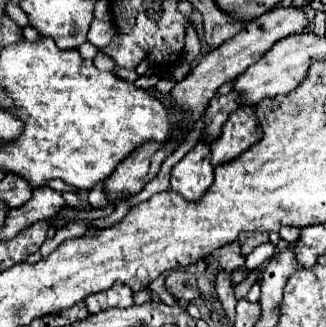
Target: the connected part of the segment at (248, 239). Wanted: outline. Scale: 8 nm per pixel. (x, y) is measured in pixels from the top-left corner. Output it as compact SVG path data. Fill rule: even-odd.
M247 232L247 234L239 234L239 238L237 238L237 242L241 244L241 254L243 256L249 256L253 252L253 248L257 248L259 244L263 244L267 240L269 240L269 236L261 234L261 232L253 232L253 234Z

